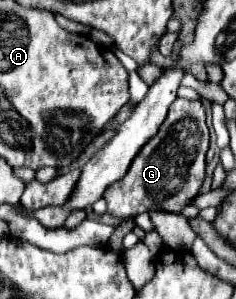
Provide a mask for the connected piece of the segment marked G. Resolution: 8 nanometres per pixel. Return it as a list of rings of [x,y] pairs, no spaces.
[[[175,99],[159,133],[143,145],[143,151],[131,161],[127,175],[115,181],[103,193],[107,213],[117,219],[133,219],[151,209],[181,213],[197,195],[205,179],[205,153],[209,149],[209,129],[201,101]]]

